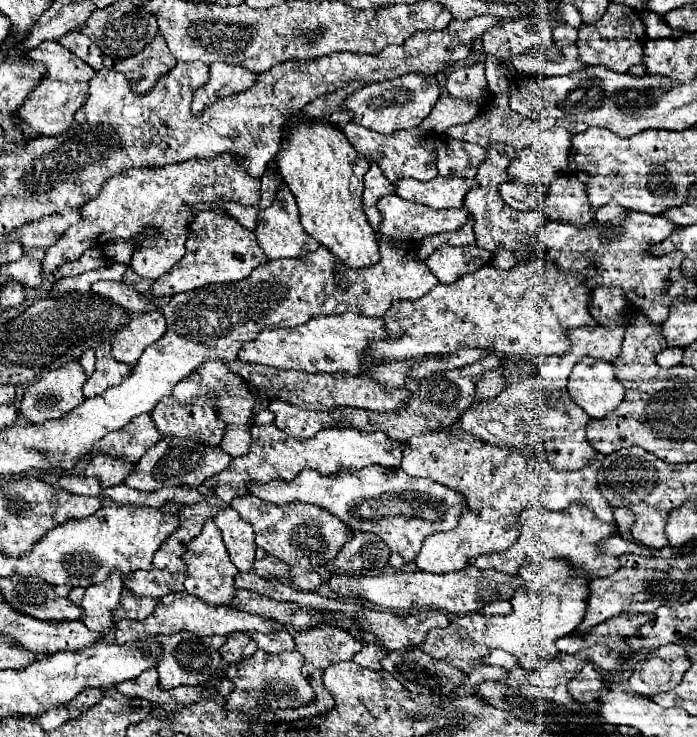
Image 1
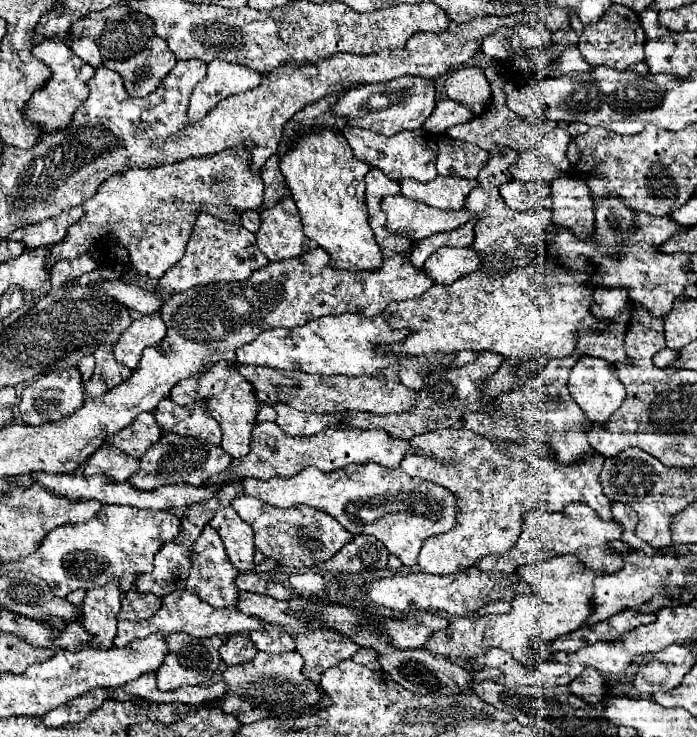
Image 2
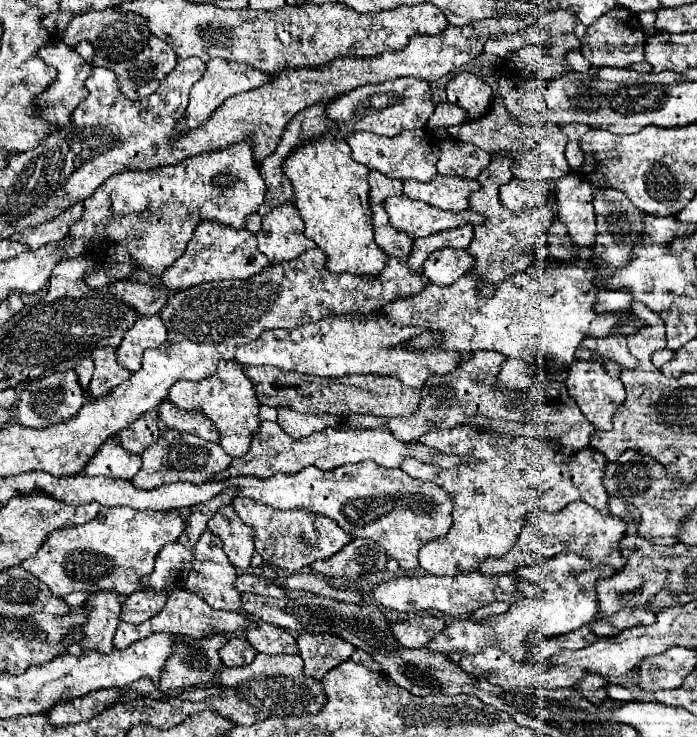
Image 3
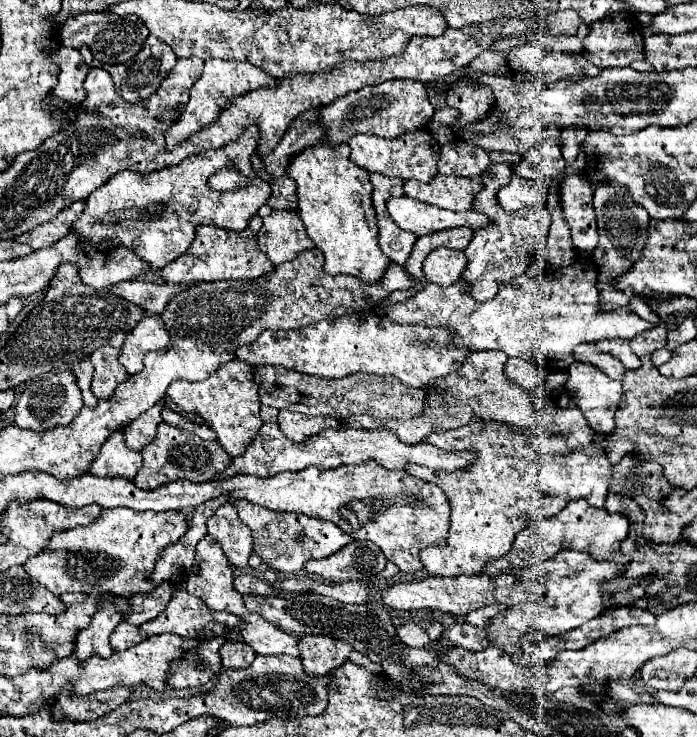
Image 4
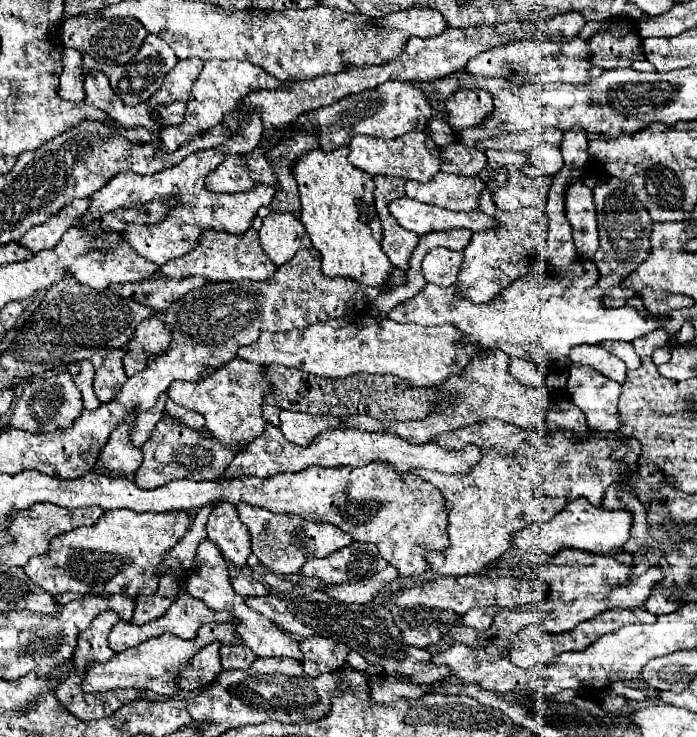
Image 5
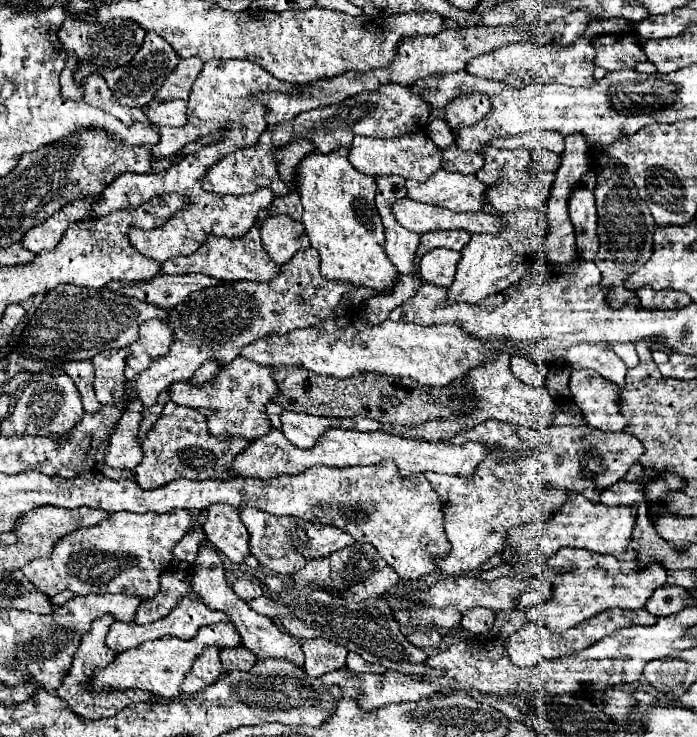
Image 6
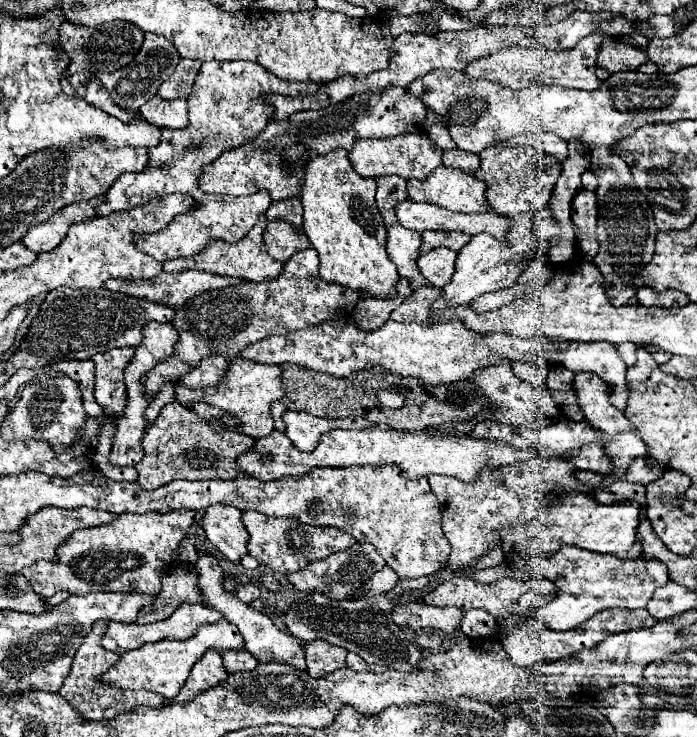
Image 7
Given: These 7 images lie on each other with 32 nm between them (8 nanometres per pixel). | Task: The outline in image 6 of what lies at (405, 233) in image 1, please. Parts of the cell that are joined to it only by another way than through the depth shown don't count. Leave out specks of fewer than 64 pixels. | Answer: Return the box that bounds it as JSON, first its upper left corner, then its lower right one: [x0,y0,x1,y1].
[392,198,504,234]

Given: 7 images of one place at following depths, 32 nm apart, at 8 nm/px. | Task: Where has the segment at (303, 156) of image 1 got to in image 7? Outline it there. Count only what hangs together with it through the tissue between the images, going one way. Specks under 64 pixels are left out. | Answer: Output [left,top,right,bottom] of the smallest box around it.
[302,150,400,298]

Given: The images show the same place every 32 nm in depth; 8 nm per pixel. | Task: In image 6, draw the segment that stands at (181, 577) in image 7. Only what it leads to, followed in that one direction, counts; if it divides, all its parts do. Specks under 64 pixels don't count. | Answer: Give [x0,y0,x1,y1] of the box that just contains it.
[136,572,192,624]

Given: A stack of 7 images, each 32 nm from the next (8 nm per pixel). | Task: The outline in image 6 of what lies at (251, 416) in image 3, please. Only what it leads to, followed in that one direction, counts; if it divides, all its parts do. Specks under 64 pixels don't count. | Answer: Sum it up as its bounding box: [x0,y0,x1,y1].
[169,356,278,442]

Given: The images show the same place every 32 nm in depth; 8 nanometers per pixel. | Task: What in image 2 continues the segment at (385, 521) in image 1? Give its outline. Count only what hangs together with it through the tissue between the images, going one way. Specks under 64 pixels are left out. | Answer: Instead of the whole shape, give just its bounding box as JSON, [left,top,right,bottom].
[244,464,458,566]

